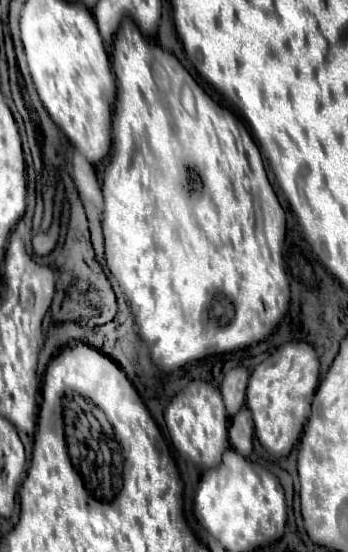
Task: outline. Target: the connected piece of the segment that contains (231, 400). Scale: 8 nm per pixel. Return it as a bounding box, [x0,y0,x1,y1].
[220,367,250,415]

